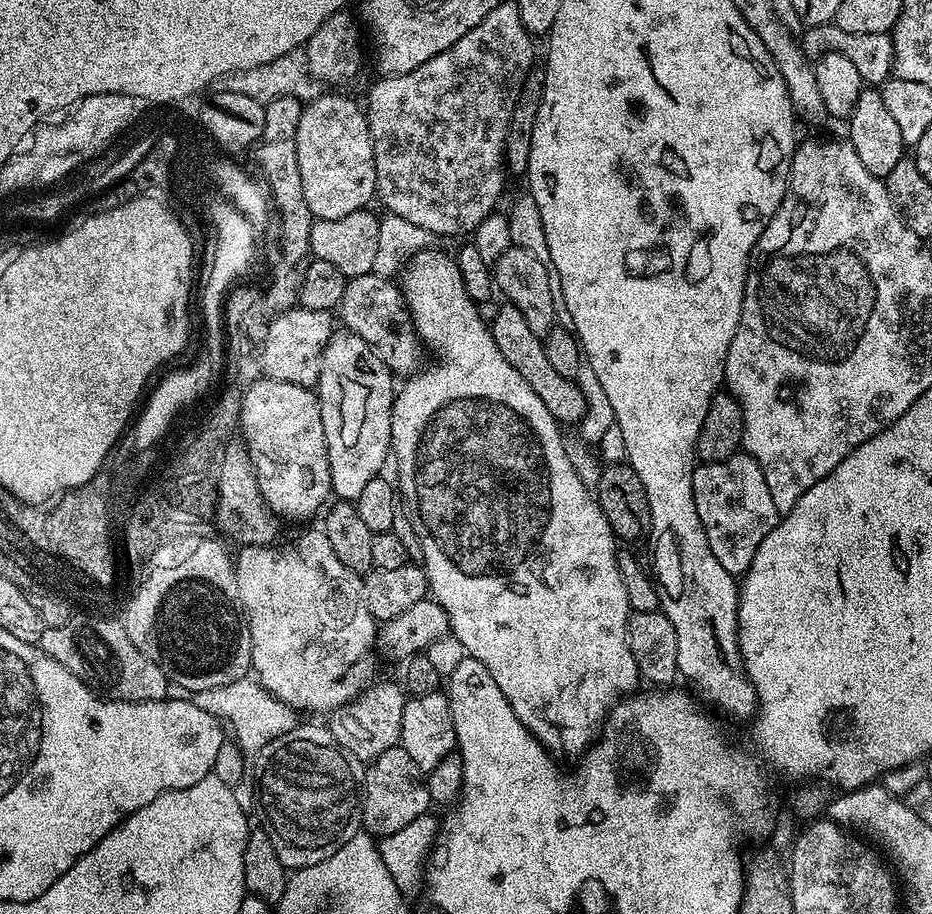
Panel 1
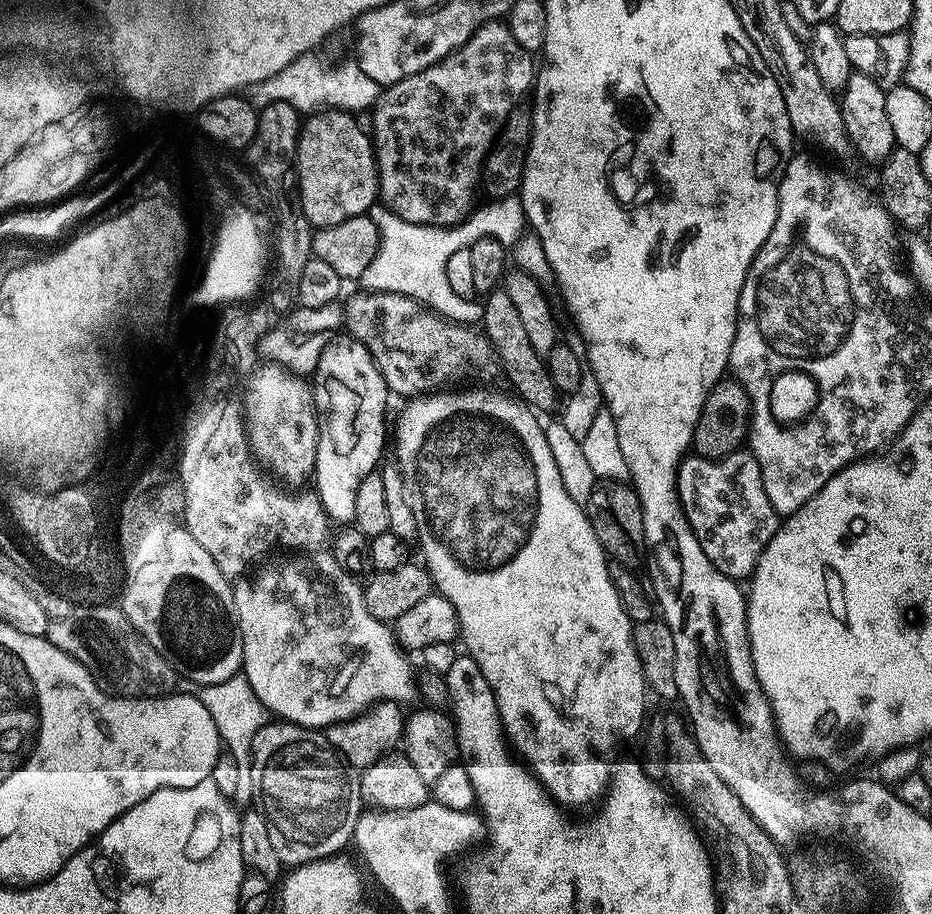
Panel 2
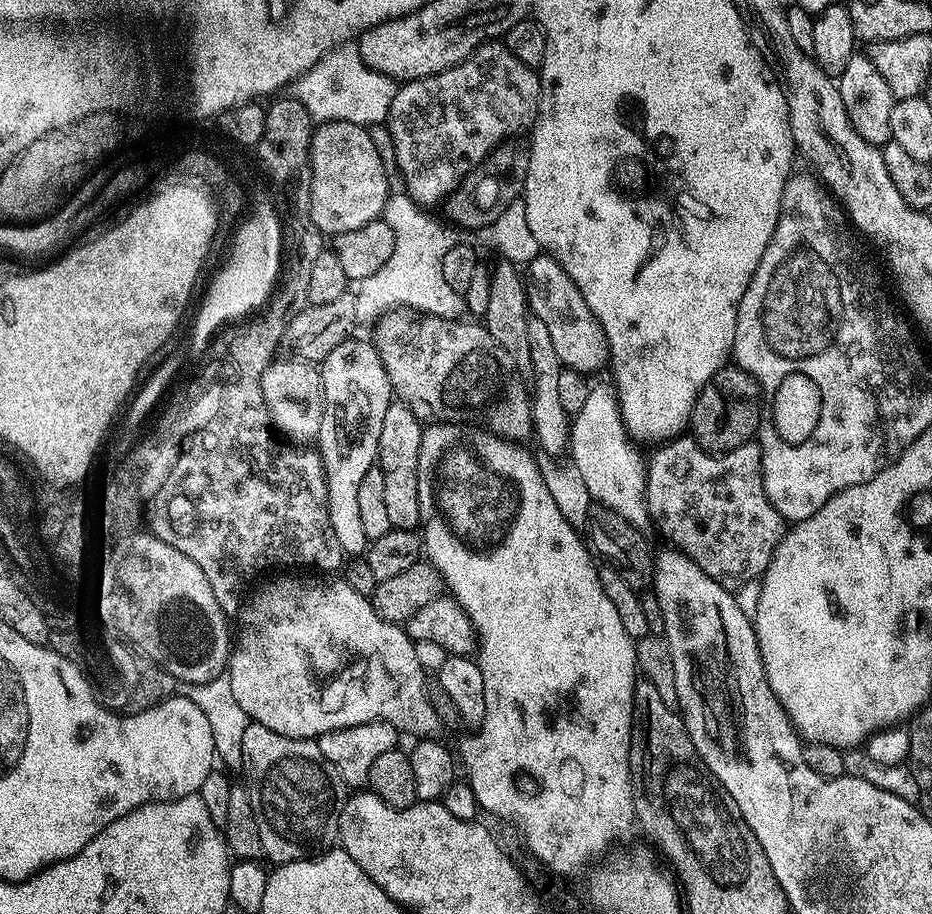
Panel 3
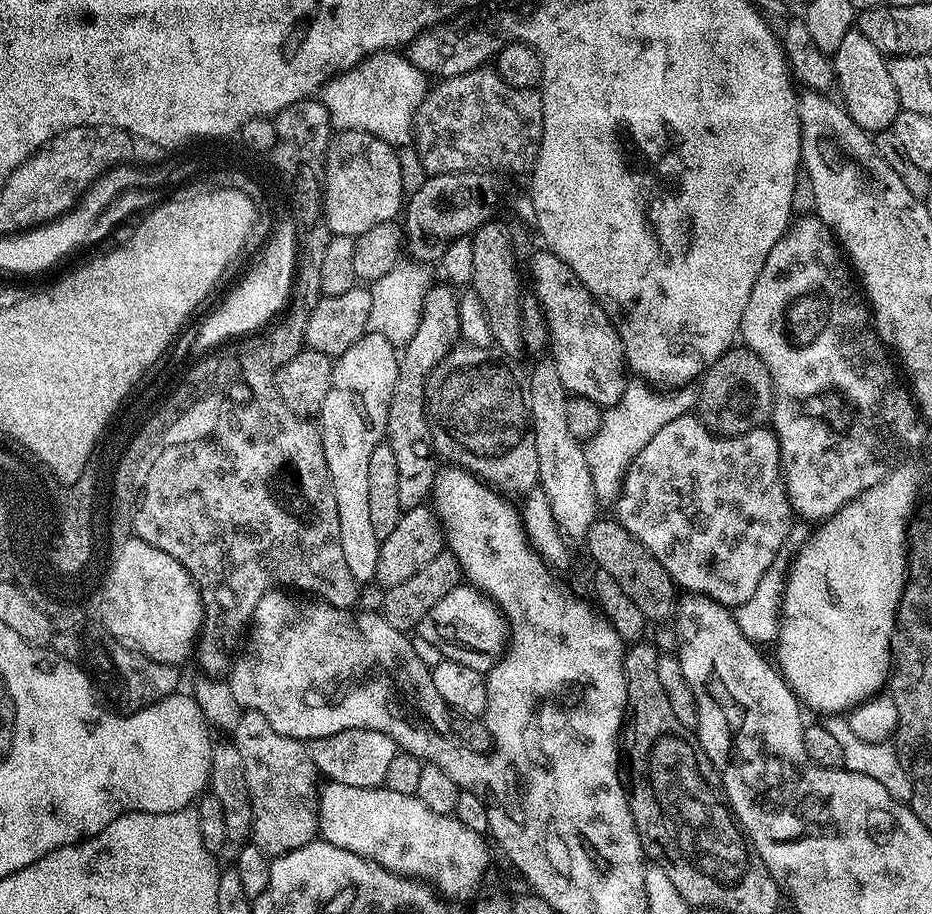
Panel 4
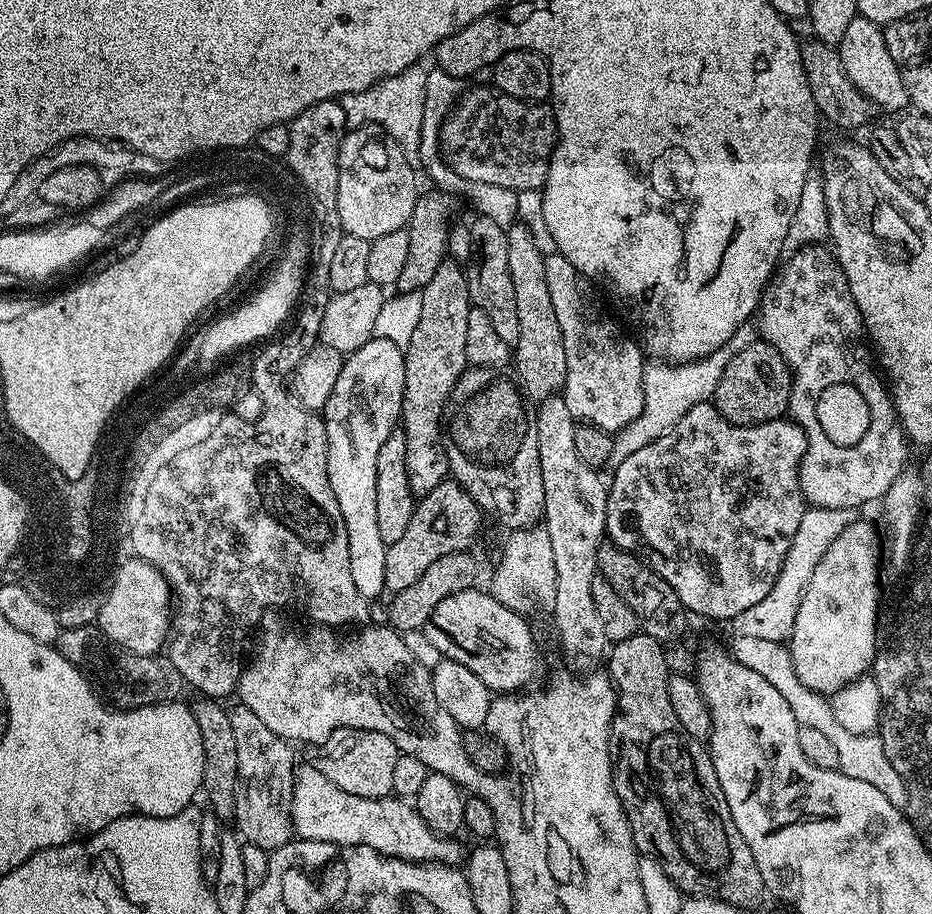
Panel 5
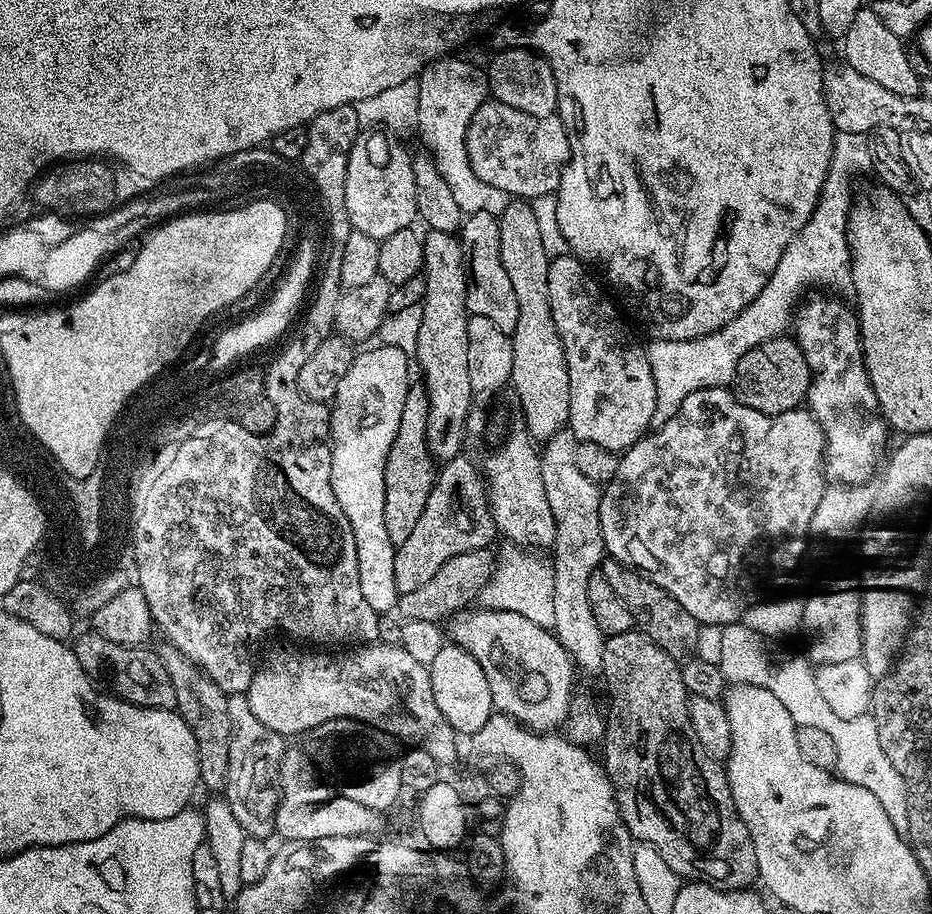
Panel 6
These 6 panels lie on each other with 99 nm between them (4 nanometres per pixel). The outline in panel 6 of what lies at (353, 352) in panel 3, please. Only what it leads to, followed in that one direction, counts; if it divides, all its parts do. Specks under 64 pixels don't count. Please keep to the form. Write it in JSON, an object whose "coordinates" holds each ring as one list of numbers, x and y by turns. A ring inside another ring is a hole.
{"coordinates":[[389,344,375,347,368,348,365,352,357,351,353,355,350,370,342,374,342,382,338,382,338,390,330,402,330,443,332,445,330,478,334,498,338,506,342,506,342,514,346,522,350,522,350,530,354,534,352,545,356,547,358,586,362,586,362,598,366,598,366,606,370,606,370,610,378,614,388,614,395,609,398,593,394,586,393,564,396,545,390,542,382,518,384,467,386,454,390,454,390,446,394,442,394,434,398,434,398,422,402,422,402,406,406,406,406,394,410,387,408,381,410,356,409,353]]}

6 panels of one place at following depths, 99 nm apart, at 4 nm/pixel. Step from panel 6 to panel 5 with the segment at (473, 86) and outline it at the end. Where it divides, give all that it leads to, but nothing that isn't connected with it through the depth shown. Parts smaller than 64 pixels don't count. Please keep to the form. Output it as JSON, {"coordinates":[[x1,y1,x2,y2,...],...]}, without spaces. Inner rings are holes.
{"coordinates":[[435,66,427,69,425,88,425,108,422,110,421,140,418,149,420,160,428,171,428,176,433,180,435,187,441,192,457,194,464,192,466,199,472,203,473,213,476,216,485,216,498,222,498,226,507,229,508,225,517,219,516,211,520,208,520,200,517,189,506,186,494,186,493,184,474,184,470,180,464,180,450,167,440,154,440,128,444,125,449,112,452,111,457,100,462,95,460,88,461,77,459,75,446,74,446,70]]}

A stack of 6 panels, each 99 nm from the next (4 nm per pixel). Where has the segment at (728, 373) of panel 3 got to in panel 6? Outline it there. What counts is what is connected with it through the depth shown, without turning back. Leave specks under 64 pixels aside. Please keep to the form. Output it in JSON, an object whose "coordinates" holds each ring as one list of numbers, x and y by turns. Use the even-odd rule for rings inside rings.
{"coordinates":[[783,335,762,342,754,346,754,350,746,350,746,354,742,354,730,390,736,395,737,402,745,404,750,410,777,416,797,411,807,401,811,384,812,371,802,350,795,339]]}

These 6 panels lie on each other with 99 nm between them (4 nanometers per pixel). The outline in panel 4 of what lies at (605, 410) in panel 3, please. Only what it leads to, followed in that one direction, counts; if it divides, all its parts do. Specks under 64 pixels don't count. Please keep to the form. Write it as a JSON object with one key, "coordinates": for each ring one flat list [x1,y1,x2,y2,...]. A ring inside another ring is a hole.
{"coordinates":[[632,378,625,383,622,398,614,406,603,409,598,430,584,444,586,466,590,466,590,482,594,482,594,494,601,505,615,505,624,486,624,476,628,467,642,454,646,442,674,418,689,411,688,403,693,403,694,396,688,390,680,390,677,396,658,396,643,379]]}

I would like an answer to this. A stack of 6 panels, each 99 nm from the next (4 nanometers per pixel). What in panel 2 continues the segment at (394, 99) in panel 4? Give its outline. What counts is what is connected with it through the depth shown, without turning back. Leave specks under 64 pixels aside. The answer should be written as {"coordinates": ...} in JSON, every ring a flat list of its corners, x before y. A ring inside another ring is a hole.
{"coordinates":[[311,52,300,55,285,70,274,78,256,83,248,90,248,98,256,109,286,101,294,104,296,110,305,115,322,111,347,111,353,114,360,110,371,109,379,99,380,86,365,74,355,59,340,60,337,63,330,58,320,58]]}

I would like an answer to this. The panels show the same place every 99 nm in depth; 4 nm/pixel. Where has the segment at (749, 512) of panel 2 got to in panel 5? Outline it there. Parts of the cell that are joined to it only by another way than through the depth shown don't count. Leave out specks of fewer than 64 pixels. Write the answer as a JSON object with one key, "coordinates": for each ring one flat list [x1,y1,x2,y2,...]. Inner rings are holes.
{"coordinates":[[711,402,690,406,690,410,686,410,686,414,678,418,678,422,670,431,662,434,662,438,650,442,650,446,642,446,642,450,634,450,634,454,630,454,615,465,616,473,613,474,612,480,610,476,606,502,607,539,619,548,635,553,641,551,641,540,653,552,650,560,656,572,663,580,670,582,674,594,678,594,678,598,689,613,697,612,708,620,732,622,738,614,748,610,750,606,756,606,766,598,766,594,770,593,779,571,782,570,783,560,790,550,790,542,794,542,794,533,802,523,802,514,806,507,806,501,800,489,800,463,807,445,804,431,797,424,792,423,791,419,781,418,765,424,731,424,730,421,722,418,722,414]]}

